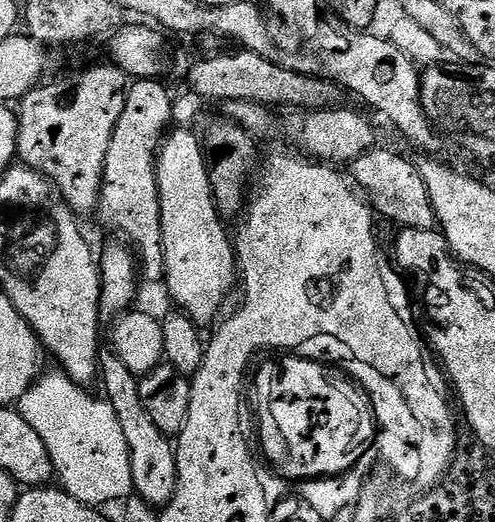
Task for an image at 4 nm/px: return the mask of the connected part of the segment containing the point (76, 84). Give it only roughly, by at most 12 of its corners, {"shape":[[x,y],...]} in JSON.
{"shape":[[114,63],[17,105],[18,160],[77,215],[100,206],[127,102]]}

